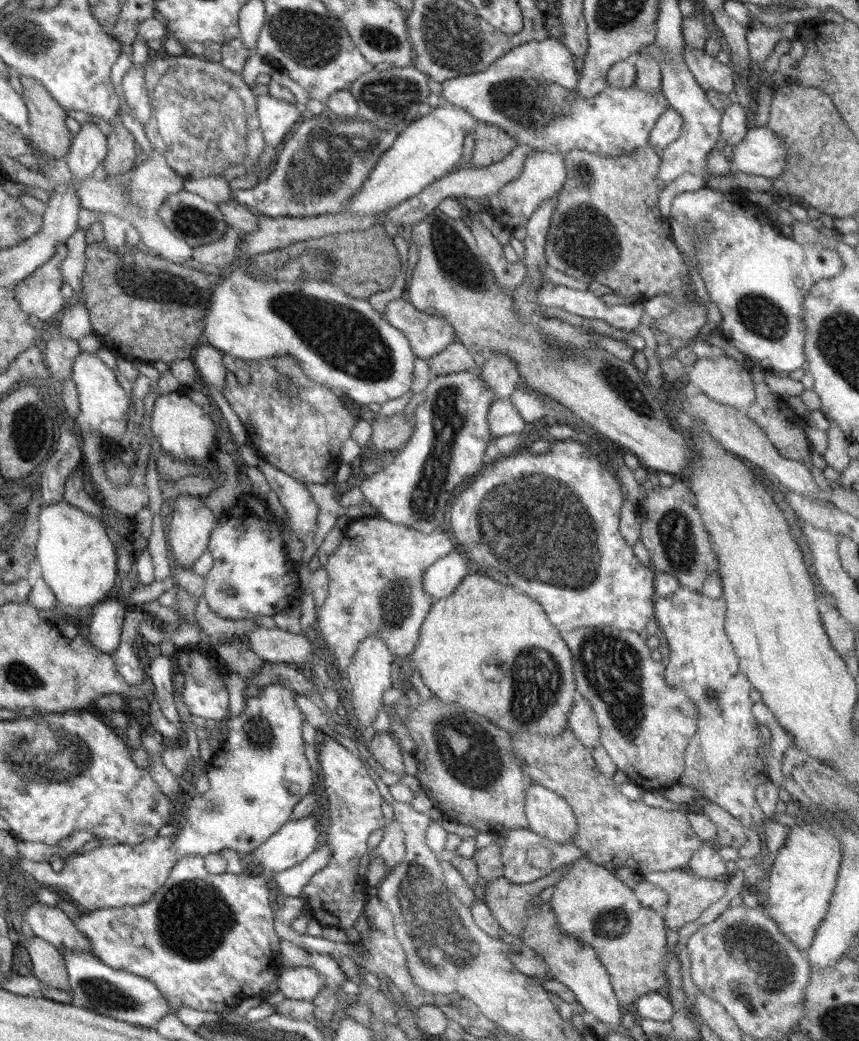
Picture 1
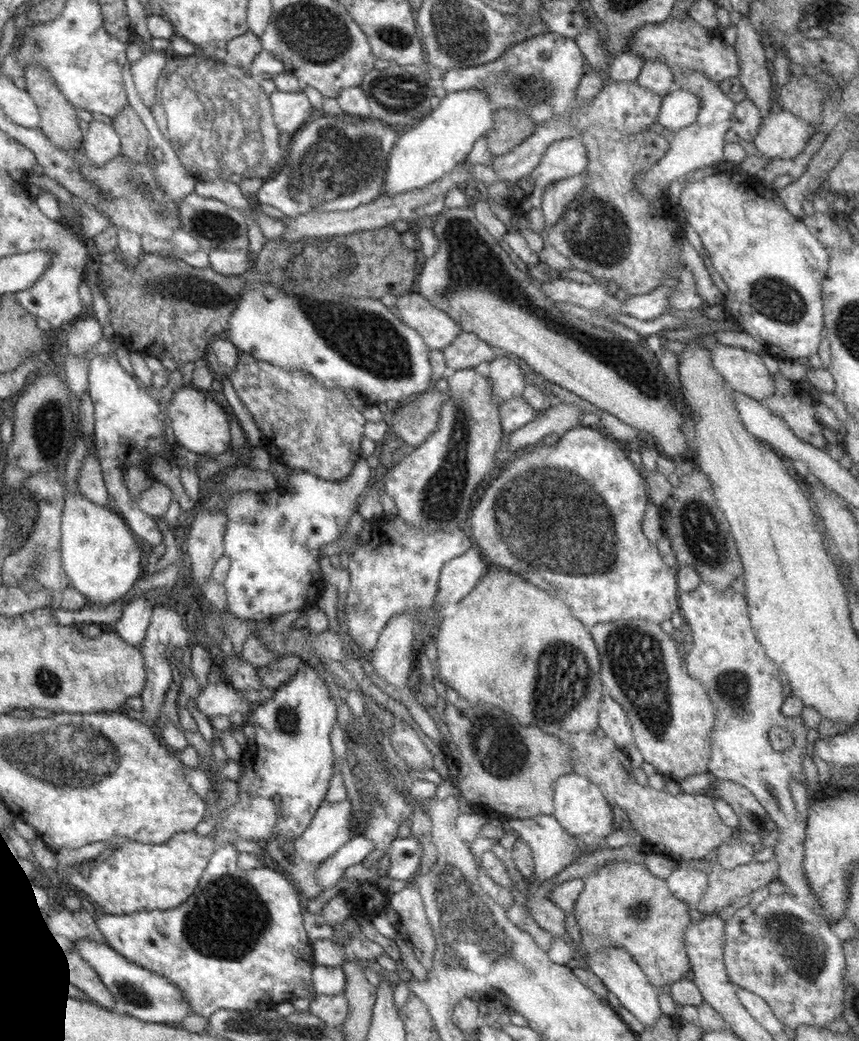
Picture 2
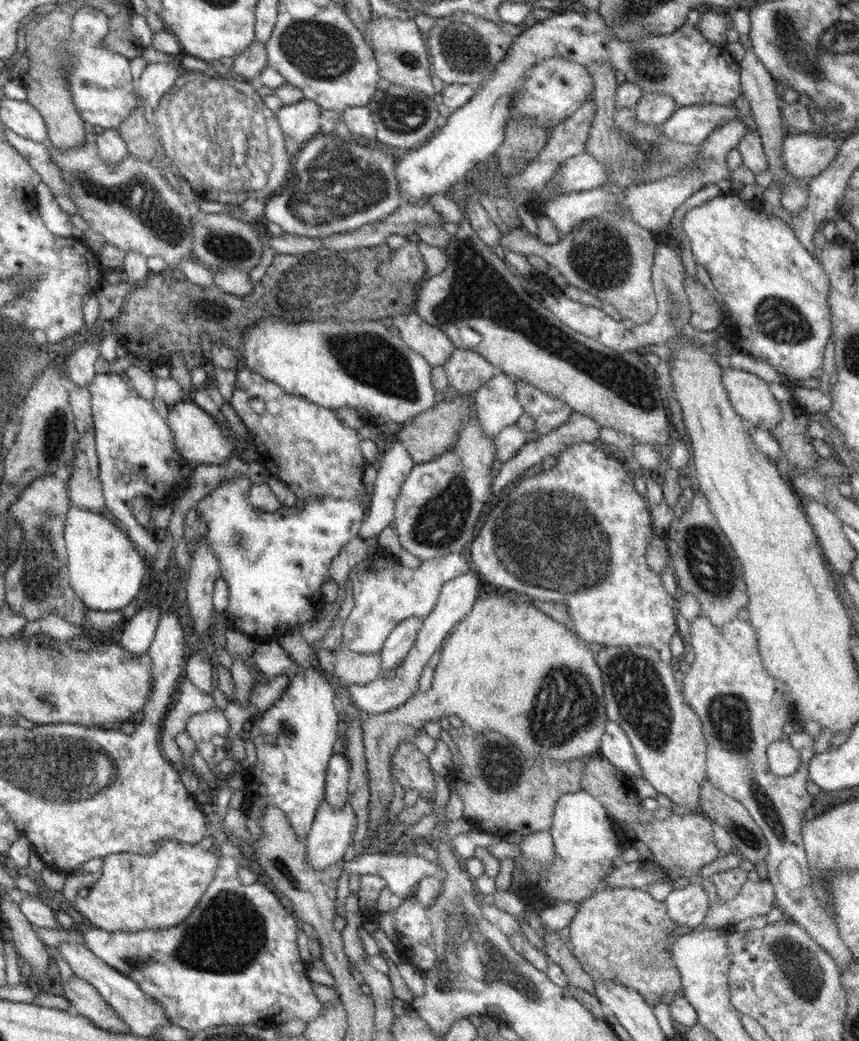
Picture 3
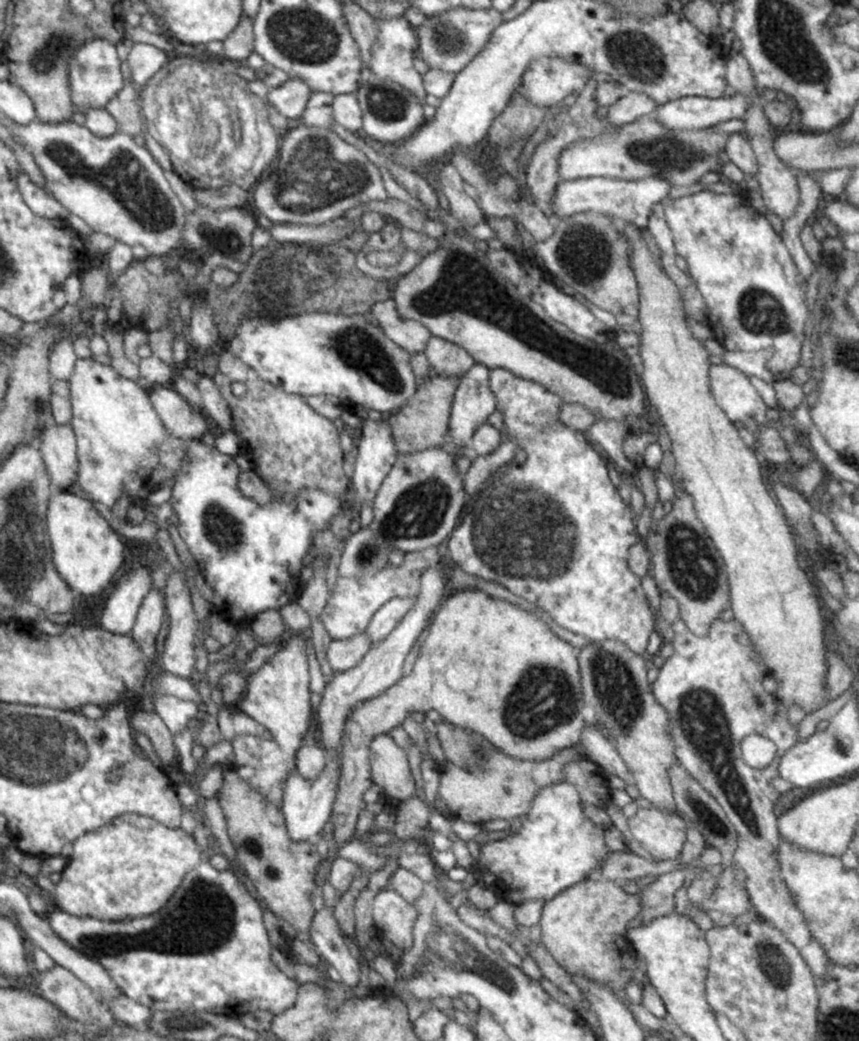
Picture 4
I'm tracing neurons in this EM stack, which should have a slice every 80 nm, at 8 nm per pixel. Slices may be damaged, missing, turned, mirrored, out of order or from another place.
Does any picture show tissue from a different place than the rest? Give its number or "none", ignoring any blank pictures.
none

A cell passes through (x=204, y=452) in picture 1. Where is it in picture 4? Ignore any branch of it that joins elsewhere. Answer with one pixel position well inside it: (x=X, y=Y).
(x=185, y=422)

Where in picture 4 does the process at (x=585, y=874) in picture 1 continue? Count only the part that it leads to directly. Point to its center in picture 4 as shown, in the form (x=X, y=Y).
(x=584, y=927)

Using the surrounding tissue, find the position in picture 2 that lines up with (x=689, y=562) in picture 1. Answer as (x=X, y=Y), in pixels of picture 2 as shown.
(x=710, y=548)

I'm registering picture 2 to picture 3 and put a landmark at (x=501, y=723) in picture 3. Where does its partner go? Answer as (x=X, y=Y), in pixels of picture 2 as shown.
(x=501, y=705)

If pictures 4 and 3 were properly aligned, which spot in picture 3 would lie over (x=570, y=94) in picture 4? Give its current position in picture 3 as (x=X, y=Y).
(x=584, y=103)

